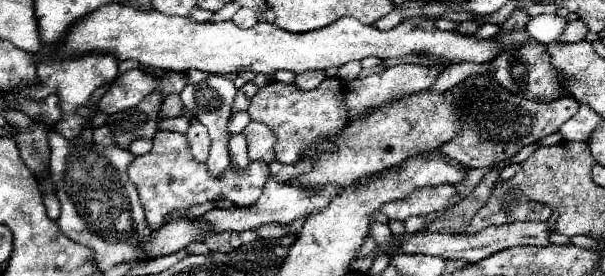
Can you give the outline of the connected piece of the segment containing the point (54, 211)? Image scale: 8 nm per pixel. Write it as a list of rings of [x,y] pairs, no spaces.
[[[45,195],[43,201],[45,201],[45,207],[47,207],[47,217],[51,221],[57,221],[59,219],[59,201],[57,201],[57,197],[55,195]]]

